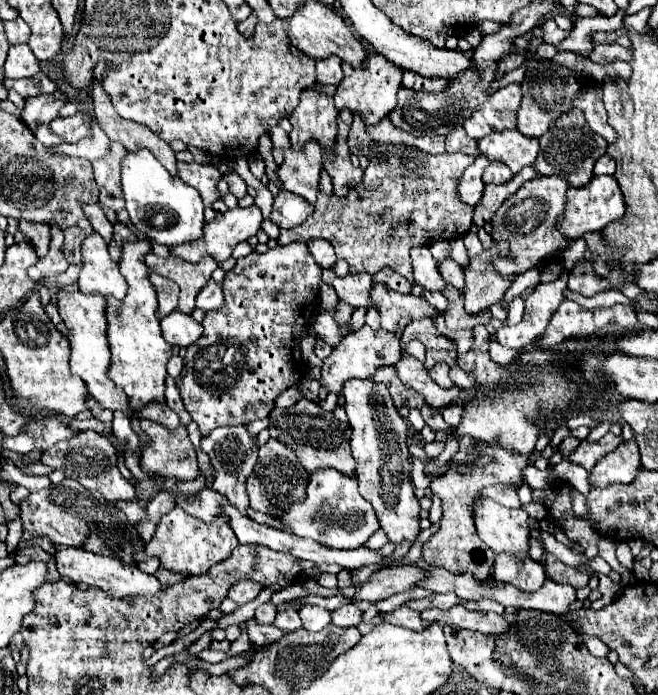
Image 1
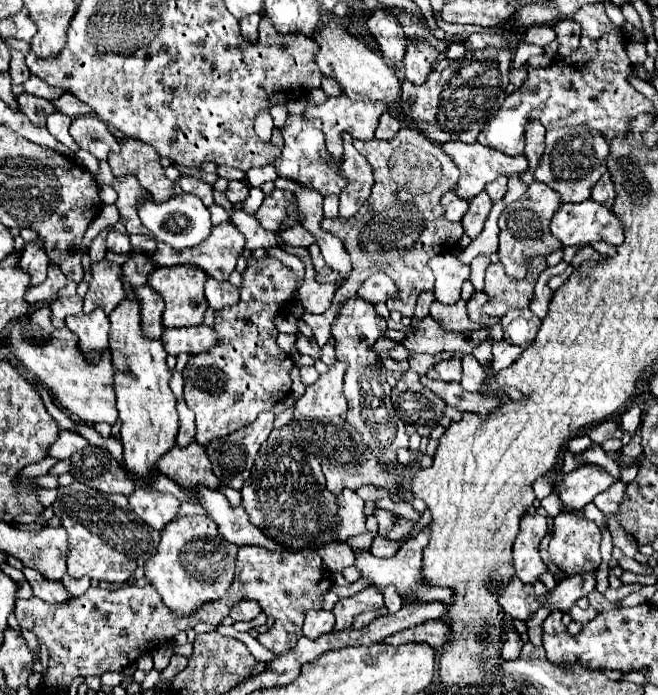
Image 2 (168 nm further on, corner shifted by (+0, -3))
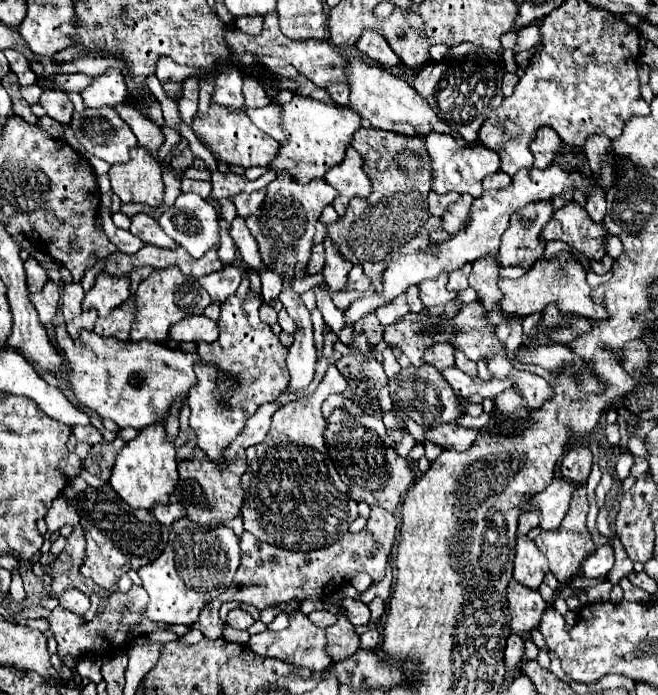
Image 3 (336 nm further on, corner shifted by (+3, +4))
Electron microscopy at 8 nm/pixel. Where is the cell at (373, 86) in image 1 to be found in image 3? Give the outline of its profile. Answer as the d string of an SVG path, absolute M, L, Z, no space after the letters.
M295 94L293 100L283 106L283 132L287 136L287 144L279 148L279 156L269 166L275 170L289 170L301 184L323 178L331 168L343 162L345 150L359 128L361 116L353 108Z

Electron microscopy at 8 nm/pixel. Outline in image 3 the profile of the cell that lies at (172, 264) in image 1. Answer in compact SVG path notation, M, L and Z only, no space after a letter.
M165 268L153 270L153 274L139 284L139 290L135 292L135 302L137 302L137 320L131 326L131 340L163 342L167 340L167 332L173 324L191 314L203 314L205 306L211 304L211 298L197 280L183 276L179 268Z

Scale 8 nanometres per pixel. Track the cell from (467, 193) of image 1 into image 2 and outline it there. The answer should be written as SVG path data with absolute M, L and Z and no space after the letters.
M446 191L446 195L442 195L442 207L444 207L444 217L448 221L460 221L464 217L464 213L468 211L470 201L464 199L456 199L452 191Z

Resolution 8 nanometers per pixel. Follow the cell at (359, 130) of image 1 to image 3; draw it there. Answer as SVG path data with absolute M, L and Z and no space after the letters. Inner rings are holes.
M359 128L351 146L363 156L365 170L373 180L373 192L367 198L349 202L345 216L327 224L331 240L339 246L345 260L361 264L373 282L379 282L387 260L417 252L431 244L429 232L441 230L441 218L427 212L427 194L431 190L431 160L423 148L425 136L399 136L379 128ZM409 148L419 148L413 152Z

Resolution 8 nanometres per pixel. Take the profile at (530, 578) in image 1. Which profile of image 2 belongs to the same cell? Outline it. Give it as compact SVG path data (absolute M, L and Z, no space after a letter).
M512 577L504 593L500 595L500 605L508 619L528 621L540 609L538 599L546 595L548 595L548 589L542 583L526 585L518 577Z

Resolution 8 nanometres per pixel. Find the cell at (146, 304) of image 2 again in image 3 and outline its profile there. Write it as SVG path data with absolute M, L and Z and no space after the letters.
M129 296L121 308L113 308L109 316L105 318L97 318L93 332L101 334L101 336L113 336L117 340L129 340L129 332L131 332L131 324L135 322L135 300L133 296Z

